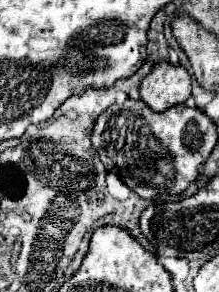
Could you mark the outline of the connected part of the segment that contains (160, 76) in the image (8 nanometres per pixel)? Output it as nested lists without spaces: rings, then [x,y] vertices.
[[[168,60],[156,62],[152,72],[140,82],[142,100],[154,110],[164,112],[176,104],[182,104],[192,94],[192,78],[182,66],[174,66]]]

